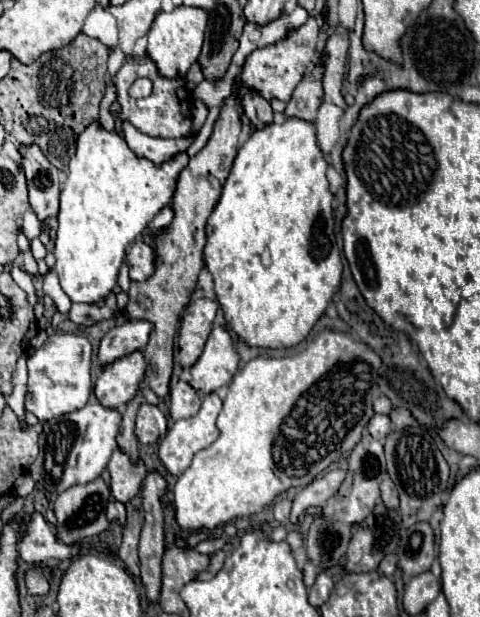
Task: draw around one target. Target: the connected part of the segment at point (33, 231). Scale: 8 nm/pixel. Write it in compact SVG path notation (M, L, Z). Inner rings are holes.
M28 209L24 213L24 225L22 225L22 233L28 237L28 239L34 239L40 235L40 221L36 217L36 213L32 209Z

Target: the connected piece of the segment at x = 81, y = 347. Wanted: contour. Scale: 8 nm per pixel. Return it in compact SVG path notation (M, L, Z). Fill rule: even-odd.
M54 333L48 341L28 357L28 393L34 403L26 403L26 411L40 421L82 409L92 391L90 379L92 345L84 335Z

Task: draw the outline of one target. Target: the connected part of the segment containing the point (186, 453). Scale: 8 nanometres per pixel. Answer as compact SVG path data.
M216 393L204 397L200 411L190 417L190 419L180 419L174 423L174 427L168 431L168 435L160 441L160 449L158 449L158 459L160 463L166 467L166 471L170 475L180 475L184 469L188 469L194 453L198 453L200 449L210 447L210 443L214 443L214 439L218 437L218 429L216 429L216 417L222 409L222 401L218 399Z

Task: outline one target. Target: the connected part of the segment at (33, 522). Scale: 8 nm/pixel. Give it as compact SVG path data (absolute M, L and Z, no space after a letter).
M38 511L30 515L24 535L18 543L18 553L26 563L42 563L50 557L59 560L72 559L85 552L82 545L58 545L54 533L50 531L50 525Z

